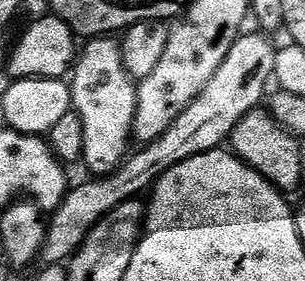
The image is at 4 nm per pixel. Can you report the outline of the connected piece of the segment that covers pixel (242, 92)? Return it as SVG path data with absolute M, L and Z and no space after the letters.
M244 33L236 40L233 44L233 48L229 52L229 56L225 56L221 68L217 68L213 80L209 80L209 84L205 84L201 96L197 96L197 100L193 100L193 104L189 104L189 108L185 108L185 112L181 112L181 116L177 116L177 120L161 135L161 137L139 148L143 150L137 151L138 149L136 149L114 174L95 176L90 179L92 182L83 182L76 190L75 187L68 189L65 200L55 209L49 218L47 235L45 236L45 244L43 245L43 253L41 255L44 263L66 263L72 254L78 252L80 244L83 243L89 231L91 231L113 207L120 206L122 202L129 202L146 195L148 191L154 187L155 183L159 181L159 177L165 172L169 172L169 168L173 168L177 164L181 164L193 156L201 156L210 150L218 150L230 139L233 128L237 128L237 124L243 117L249 112L253 112L260 103L262 103L259 101L262 100L263 93L267 90L267 82L269 86L269 83L275 77L276 43L271 43L270 40L267 39L270 37L268 37L266 33L254 33L255 34Z

